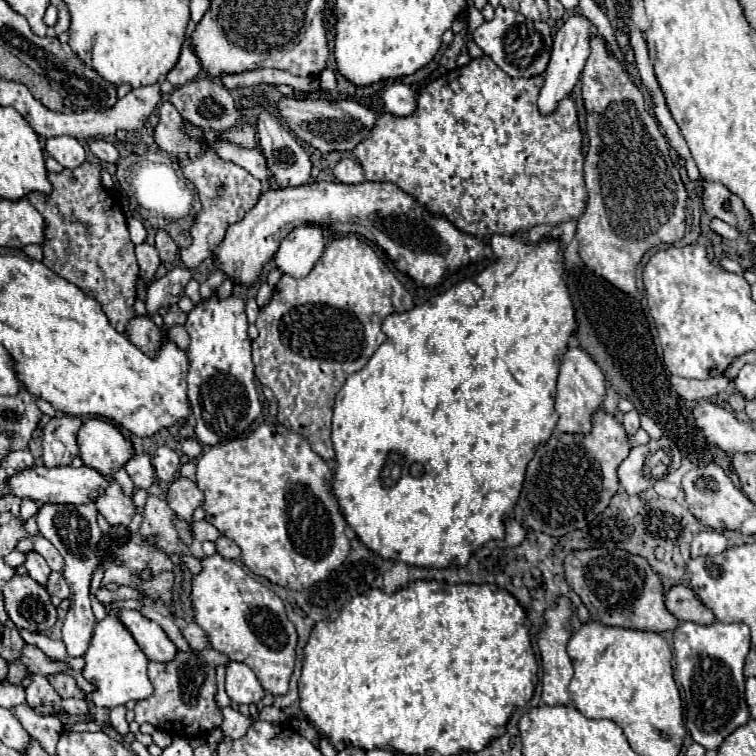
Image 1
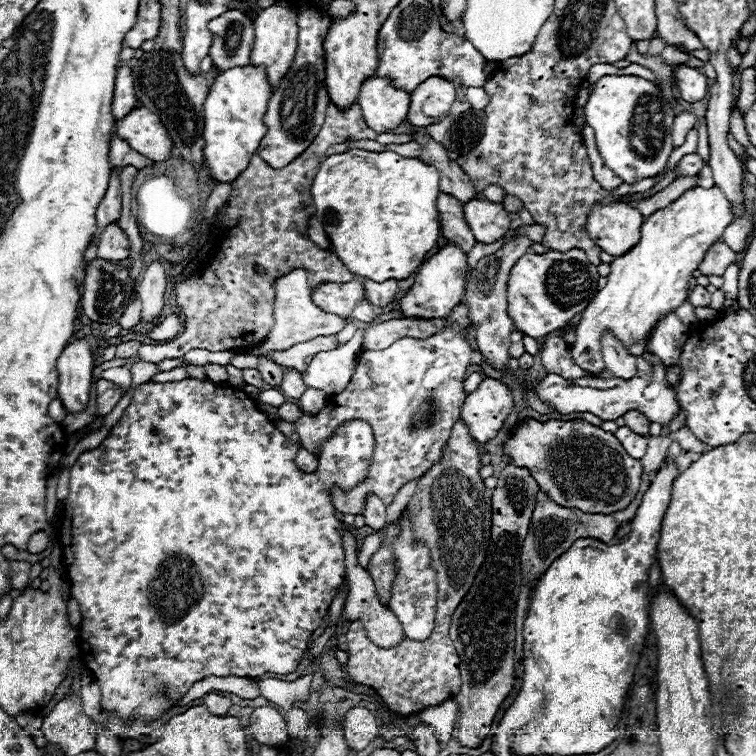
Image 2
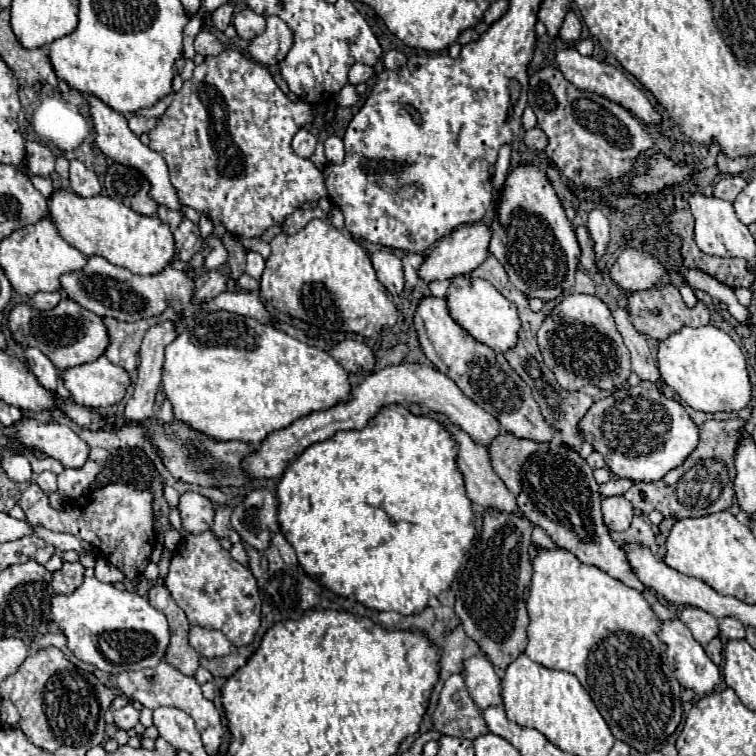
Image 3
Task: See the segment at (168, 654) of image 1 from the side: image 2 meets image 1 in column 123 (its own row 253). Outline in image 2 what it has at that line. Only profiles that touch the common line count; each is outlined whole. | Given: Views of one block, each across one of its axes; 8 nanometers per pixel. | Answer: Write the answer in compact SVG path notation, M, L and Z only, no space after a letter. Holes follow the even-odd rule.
M624 202L592 204L586 216L586 232L594 244L612 256L622 256L640 240L644 216Z

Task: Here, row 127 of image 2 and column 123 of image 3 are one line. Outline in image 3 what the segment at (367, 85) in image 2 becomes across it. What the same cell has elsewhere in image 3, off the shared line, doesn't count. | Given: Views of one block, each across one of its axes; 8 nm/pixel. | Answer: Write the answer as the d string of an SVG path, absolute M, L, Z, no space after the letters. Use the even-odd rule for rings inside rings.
M106 356L68 368L62 376L74 402L88 408L108 408L120 402L130 386L130 374Z

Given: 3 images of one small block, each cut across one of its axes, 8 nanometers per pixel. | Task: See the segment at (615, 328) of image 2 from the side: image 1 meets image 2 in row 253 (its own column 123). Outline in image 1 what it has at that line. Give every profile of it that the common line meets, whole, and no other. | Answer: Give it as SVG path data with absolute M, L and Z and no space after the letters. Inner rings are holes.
M106 616L102 622L96 624L90 646L84 654L84 662L86 664L82 668L82 676L94 686L94 690L86 698L92 700L96 708L112 710L116 706L126 706L130 700L138 702L152 694L152 684L146 676L148 658L138 648L130 632L114 616Z

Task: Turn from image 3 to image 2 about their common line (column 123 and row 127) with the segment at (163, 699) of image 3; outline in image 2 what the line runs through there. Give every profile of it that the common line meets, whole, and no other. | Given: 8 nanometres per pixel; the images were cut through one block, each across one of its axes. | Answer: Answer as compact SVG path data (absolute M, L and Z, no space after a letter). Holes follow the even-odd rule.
M684 112L684 114L680 114L680 116L676 116L676 118L674 118L674 126L672 126L674 146L680 146L680 144L684 142L686 134L694 128L696 120L698 120L698 118L696 118L694 114L690 114L690 112Z

